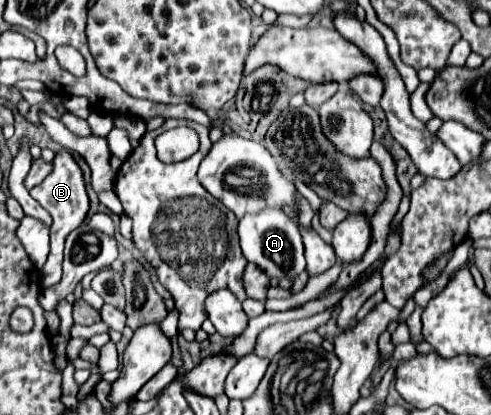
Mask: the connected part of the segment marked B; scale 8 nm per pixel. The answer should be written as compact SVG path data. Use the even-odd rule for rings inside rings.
M68 150L56 152L54 162L52 162L52 172L38 186L34 186L30 190L30 194L52 216L52 226L50 226L50 254L48 254L48 260L46 260L46 264L42 268L42 286L50 288L50 286L56 286L60 282L60 278L62 278L62 250L64 250L64 240L66 240L66 236L74 228L78 228L82 224L82 220L86 218L88 208L90 208L90 202L88 202L88 196L86 196L86 190L84 190L82 170L76 164L76 160L70 156Z

